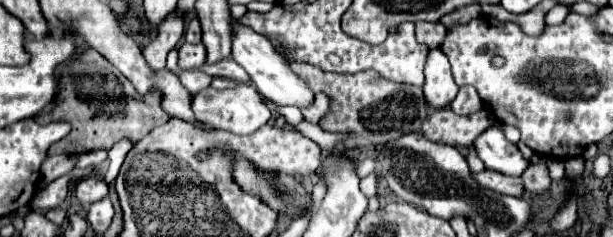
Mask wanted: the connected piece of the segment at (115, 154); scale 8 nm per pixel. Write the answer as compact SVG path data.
M124 139L124 141L118 141L118 143L108 151L110 165L104 179L107 185L110 185L111 182L115 180L118 171L120 171L120 165L122 165L122 161L124 161L124 157L126 157L126 153L128 153L130 149L132 149L132 143Z

